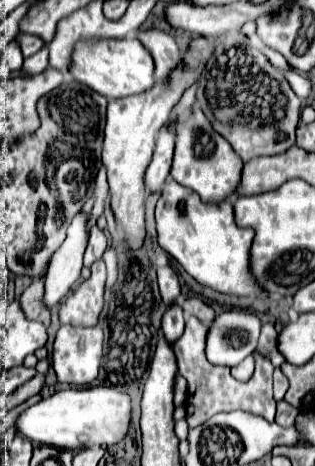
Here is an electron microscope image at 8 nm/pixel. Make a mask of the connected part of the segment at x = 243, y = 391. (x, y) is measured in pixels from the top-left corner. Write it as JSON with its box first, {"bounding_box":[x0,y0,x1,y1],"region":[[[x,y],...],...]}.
{"bounding_box":[173,317,275,427],"region":[[[187,317],[185,321],[187,321],[185,333],[175,341],[173,351],[175,351],[175,359],[177,359],[177,369],[189,383],[189,395],[185,401],[189,427],[197,427],[221,411],[237,411],[237,409],[249,411],[249,413],[265,417],[267,421],[273,421],[275,419],[275,399],[273,399],[273,379],[271,379],[273,365],[254,352],[255,371],[253,377],[247,383],[241,383],[231,377],[229,367],[211,365],[207,361],[207,357],[205,357],[207,327],[195,317]]]}

